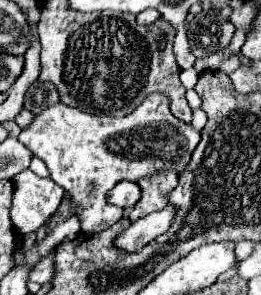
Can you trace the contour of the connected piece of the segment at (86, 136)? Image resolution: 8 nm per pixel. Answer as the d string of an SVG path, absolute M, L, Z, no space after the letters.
M149 94L135 112L123 118L87 114L59 102L37 114L33 124L19 134L33 156L45 162L49 176L71 196L71 214L81 220L85 234L97 234L122 219L123 209L107 203L107 194L117 182L137 182L157 172L181 174L199 138L191 124L171 114L163 94Z

